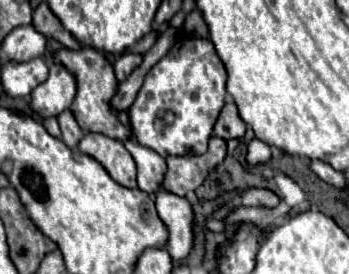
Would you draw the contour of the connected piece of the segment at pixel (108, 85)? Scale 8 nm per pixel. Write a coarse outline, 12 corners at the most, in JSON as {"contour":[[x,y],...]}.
{"contour":[[95,48],[53,58],[77,76],[71,104],[81,130],[131,140],[129,114],[111,98],[119,82]]}

